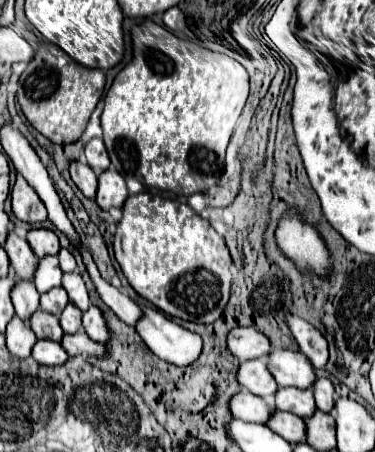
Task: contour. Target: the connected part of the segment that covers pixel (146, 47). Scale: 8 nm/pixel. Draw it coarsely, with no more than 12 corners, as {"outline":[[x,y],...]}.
{"outline":[[144,20],[102,112],[122,176],[216,184],[234,58]]}

